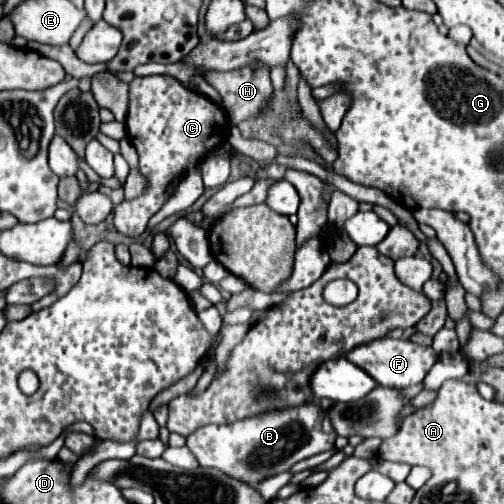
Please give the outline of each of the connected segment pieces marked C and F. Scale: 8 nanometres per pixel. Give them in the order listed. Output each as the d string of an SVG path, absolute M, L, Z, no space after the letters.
M170 75L136 77L130 83L130 111L126 117L126 131L130 143L140 157L140 171L150 181L148 191L138 199L124 199L114 211L114 225L128 237L138 237L146 231L150 217L168 201L176 185L184 179L188 161L202 161L204 155L226 141L228 119L204 95L182 87Z
M382 337L382 339L374 339L370 343L362 343L362 345L354 347L350 353L346 353L346 359L352 361L354 365L358 365L360 369L364 369L372 379L376 379L376 383L386 385L386 387L404 389L404 387L422 383L424 377L426 377L426 373L436 363L438 355L434 353L432 347L416 345L412 341Z

